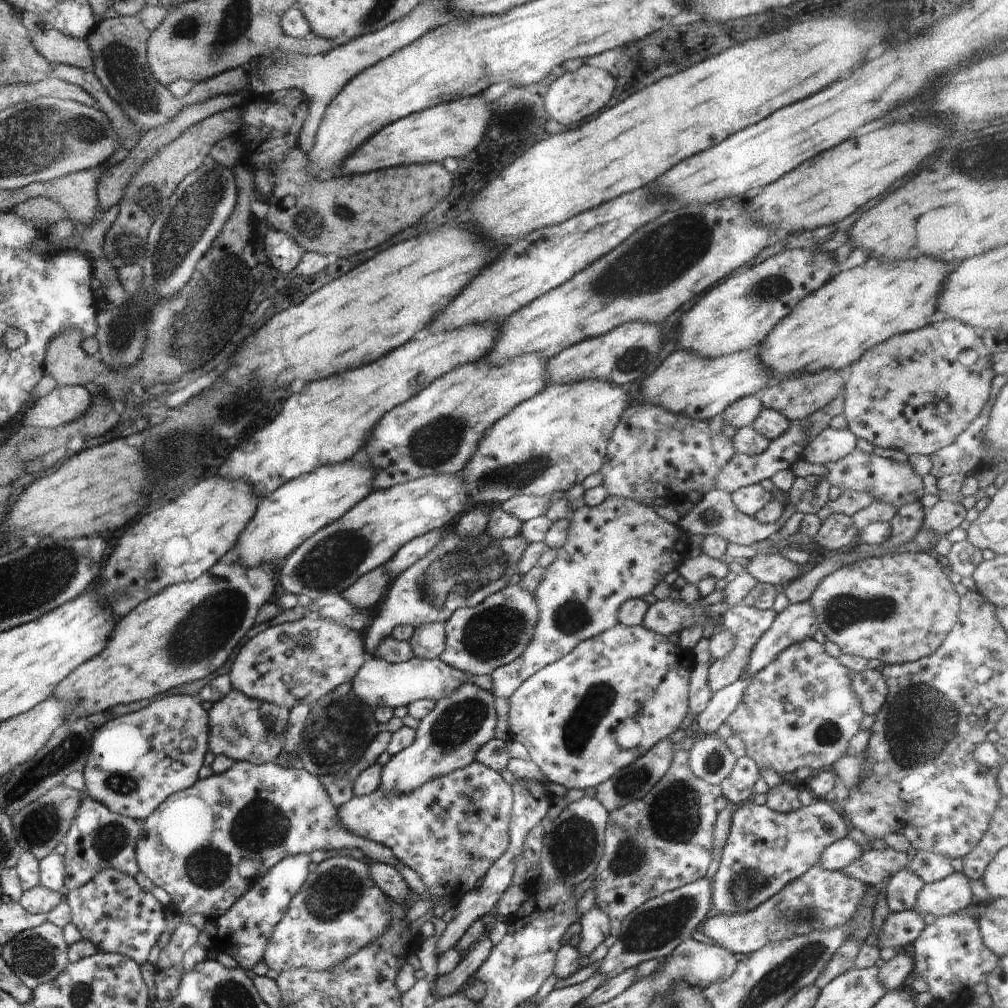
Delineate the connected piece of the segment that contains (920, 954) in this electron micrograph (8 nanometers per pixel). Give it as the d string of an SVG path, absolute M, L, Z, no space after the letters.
M954 913L948 916L936 917L935 922L927 926L913 943L913 972L928 984L929 991L934 999L938 998L942 1002L950 1000L950 1004L956 1002L956 1000L958 1000L958 1004L962 1004L962 1000L968 996L966 992L974 992L972 989L976 984L986 982L1000 959L983 943L979 924L972 913L963 914L963 916Z

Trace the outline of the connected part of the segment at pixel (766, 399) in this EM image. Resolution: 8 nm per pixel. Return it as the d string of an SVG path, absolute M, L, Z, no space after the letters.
M824 369L812 375L790 376L788 379L771 381L755 395L760 399L764 409L774 409L790 422L806 419L813 412L828 404L843 388L845 381L841 370Z

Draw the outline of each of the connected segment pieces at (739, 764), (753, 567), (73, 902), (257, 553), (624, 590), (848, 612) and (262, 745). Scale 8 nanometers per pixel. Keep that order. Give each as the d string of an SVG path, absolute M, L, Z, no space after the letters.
M744 755L737 759L732 772L721 782L721 794L731 803L750 801L760 776L756 762Z
M780 553L758 554L744 567L758 583L770 583L779 589L786 587L797 576L799 566L784 558Z
M113 868L100 872L84 887L64 893L64 899L71 908L71 922L78 928L83 939L88 939L97 945L100 952L118 953L130 957L138 964L147 962L150 949L158 942L160 934L164 932L165 919L169 915L168 908L160 903L152 893L144 892L134 877Z
M359 453L356 457L340 464L326 465L315 469L314 472L297 476L285 485L279 486L274 492L260 500L235 544L235 556L244 567L260 567L261 565L279 565L291 552L296 550L307 538L317 530L344 516L350 508L360 502L368 493L372 492L370 485L373 479L373 467L366 454Z
M607 496L600 504L596 506L588 506L580 504L579 507L572 513L572 516L569 518L569 529L566 535L565 543L557 549L556 559L552 564L548 565L544 569L544 576L538 585L538 588L533 592L536 602L539 606L539 615L538 620L535 626L535 631L533 632L532 642L528 643L528 648L521 654L520 657L516 658L512 662L501 666L491 672L490 676L492 678L492 696L510 698L514 691L530 676L536 674L538 670L548 666L554 661L560 660L563 656L566 656L571 650L574 650L574 647L577 644L580 644L582 641L594 638L598 634L602 634L605 630L616 626L619 623L618 618L618 609L626 602L628 599L642 599L646 594L650 594L654 587L659 583L664 581L665 576L672 572L672 570L677 569L685 560L688 558L689 554L687 551L689 536L687 532L681 529L678 523L669 522L667 519L664 519L662 516L659 516L652 505L646 505L637 500L632 500L624 497L615 497Z
M902 551L899 553L870 556L865 559L858 559L849 565L842 565L834 572L821 578L821 581L815 586L814 592L812 592L807 601L814 609L819 629L822 630L826 638L829 638L830 641L840 647L842 653L861 656L867 661L871 658L878 658L885 665L911 663L922 657L930 656L942 644L942 641L950 630L954 628L954 625L958 622L959 615L959 596L954 589L954 584L944 575L942 566L937 561L936 556L931 556L924 551Z
M232 688L224 698L208 705L207 709L209 718L207 745L212 754L227 756L233 761L246 761L255 765L278 762L278 756L283 752L285 726L289 719L289 710L287 708L248 698L243 692Z

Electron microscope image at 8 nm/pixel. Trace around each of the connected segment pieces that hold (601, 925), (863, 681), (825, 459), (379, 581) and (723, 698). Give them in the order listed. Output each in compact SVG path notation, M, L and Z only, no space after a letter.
M596 906L580 917L582 930L577 951L584 957L590 956L597 946L600 946L609 935L609 918Z
M864 669L851 680L852 690L861 702L865 715L876 714L887 701L888 685L880 670Z
M828 426L805 446L799 459L810 464L827 465L851 453L856 443L857 438L850 429L836 430Z
M378 567L355 580L341 596L355 607L367 609L384 598L392 580L394 578L391 578L384 567Z
M742 679L733 682L726 688L713 692L707 707L694 720L694 728L700 728L702 734L716 733L718 727L725 722L726 718L734 712L734 709L740 704L742 695L748 681Z

